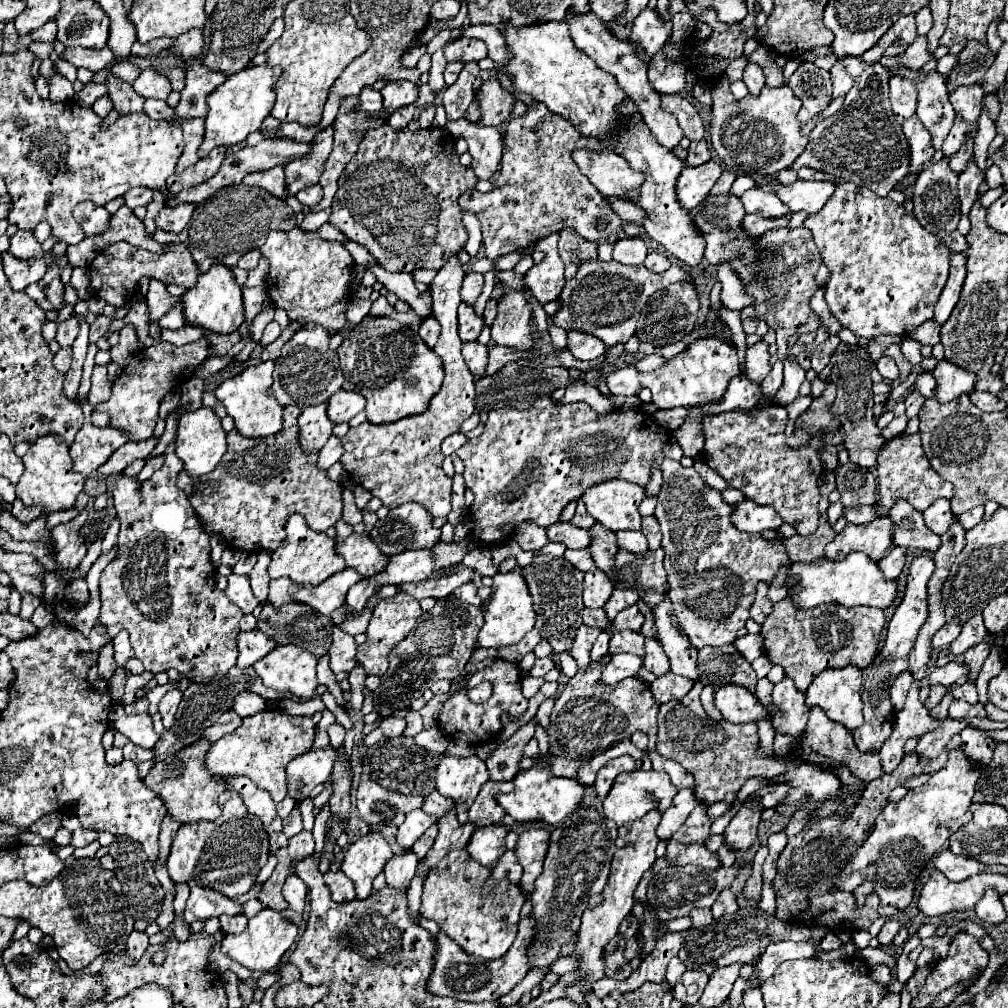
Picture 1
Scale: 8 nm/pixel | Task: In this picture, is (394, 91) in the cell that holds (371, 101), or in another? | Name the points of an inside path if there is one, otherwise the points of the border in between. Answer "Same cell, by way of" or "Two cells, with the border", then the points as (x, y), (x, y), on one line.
Two cells, with the border (368, 113), (380, 112), (380, 109), (383, 109), (383, 99), (382, 94), (380, 92)

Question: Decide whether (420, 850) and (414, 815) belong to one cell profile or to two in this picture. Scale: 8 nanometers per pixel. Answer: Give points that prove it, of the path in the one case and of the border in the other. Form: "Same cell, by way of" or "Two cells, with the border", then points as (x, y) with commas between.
Two cells, with the border (411, 851), (413, 844), (434, 823)

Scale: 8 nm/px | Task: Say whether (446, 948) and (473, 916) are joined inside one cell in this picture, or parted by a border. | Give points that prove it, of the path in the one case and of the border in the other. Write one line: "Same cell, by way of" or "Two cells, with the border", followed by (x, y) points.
Two cells, with the border (441, 930), (444, 930), (451, 937), (451, 940), (459, 944), (467, 954), (491, 961), (501, 959), (514, 944), (518, 925), (522, 919)

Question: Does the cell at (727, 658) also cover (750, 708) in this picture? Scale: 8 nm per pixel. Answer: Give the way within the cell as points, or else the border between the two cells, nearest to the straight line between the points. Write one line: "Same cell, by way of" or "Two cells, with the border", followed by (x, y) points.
Two cells, with the border (718, 689), (721, 686), (724, 686), (725, 684), (740, 684), (745, 686), (745, 688), (748, 688), (751, 692), (755, 693)

